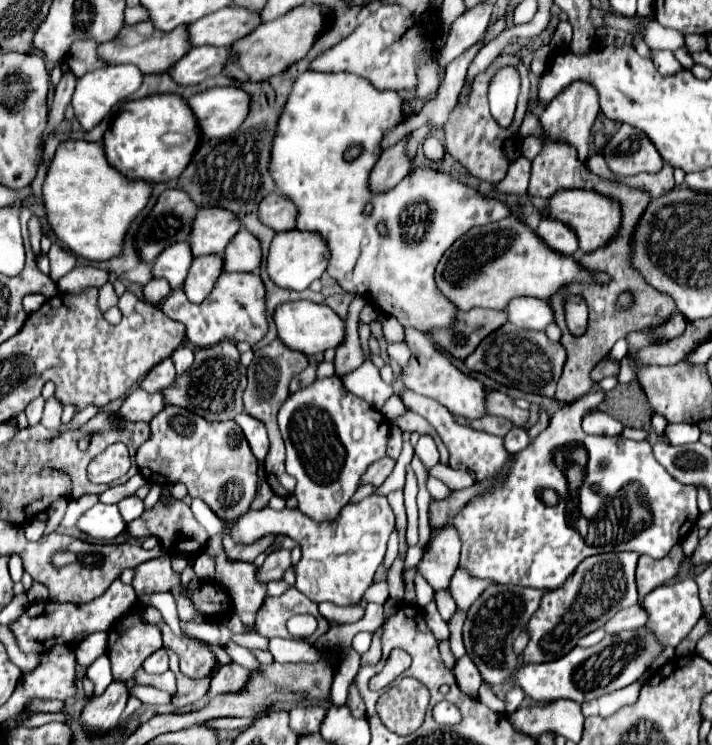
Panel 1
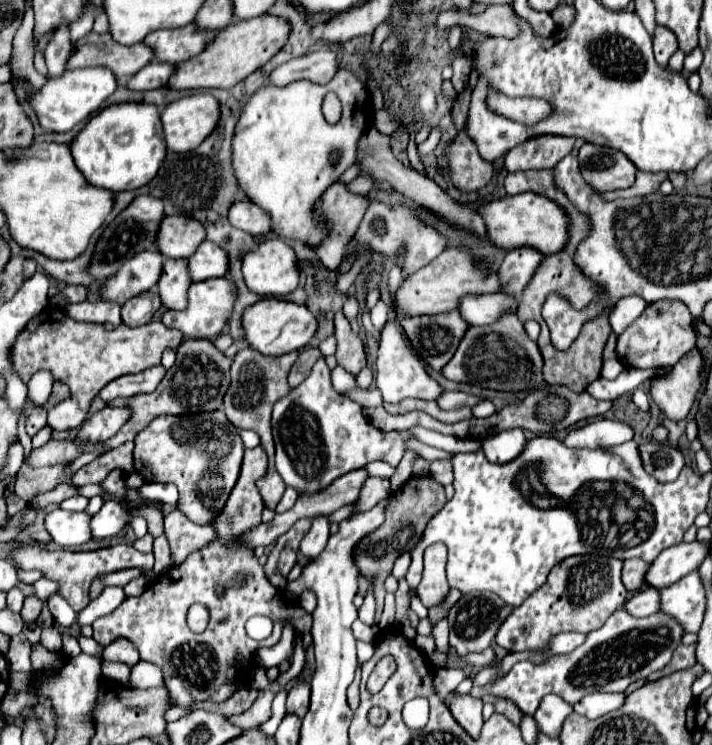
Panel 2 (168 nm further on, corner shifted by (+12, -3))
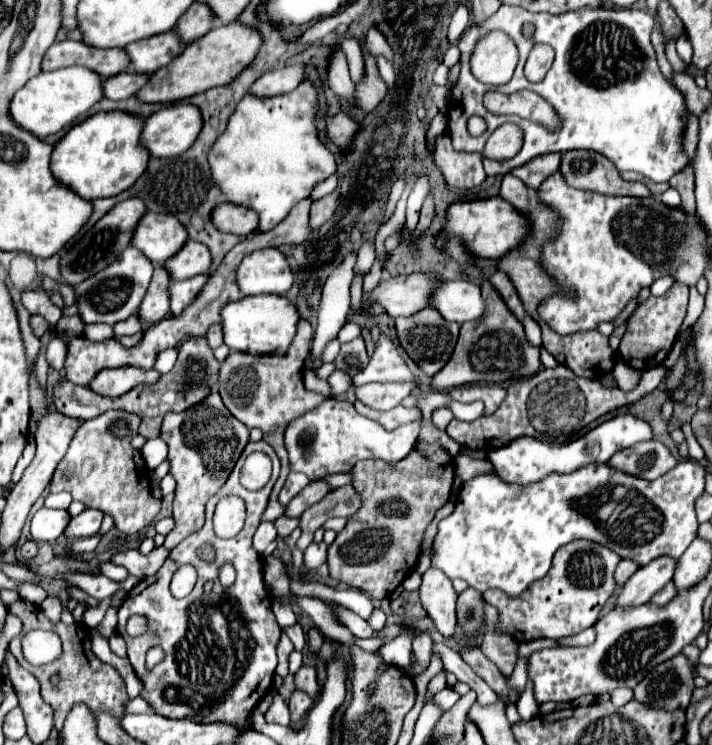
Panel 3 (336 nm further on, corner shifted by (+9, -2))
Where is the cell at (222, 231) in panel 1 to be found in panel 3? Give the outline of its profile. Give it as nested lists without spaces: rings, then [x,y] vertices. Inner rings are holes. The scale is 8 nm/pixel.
[[[145,212],[135,226],[131,246],[143,252],[153,264],[163,264],[171,258],[187,240],[187,230],[175,216],[163,216]]]

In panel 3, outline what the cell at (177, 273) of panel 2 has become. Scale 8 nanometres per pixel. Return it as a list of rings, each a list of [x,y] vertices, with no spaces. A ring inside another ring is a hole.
[[[155,266],[155,274],[151,278],[147,294],[137,310],[137,316],[141,322],[155,324],[169,314],[169,300],[167,300],[169,284],[171,284],[171,278],[167,276],[167,272],[163,272],[161,266]]]

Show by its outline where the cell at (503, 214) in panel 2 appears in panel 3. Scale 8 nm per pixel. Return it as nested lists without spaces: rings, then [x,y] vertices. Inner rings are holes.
[[[497,196],[497,198],[487,198],[487,200],[457,200],[447,208],[447,222],[441,230],[441,236],[435,238],[435,248],[443,252],[445,240],[459,238],[463,240],[461,242],[463,248],[475,260],[483,260],[483,258],[497,260],[499,256],[503,256],[503,252],[509,252],[525,236],[527,236],[527,220],[523,220],[519,212],[515,212],[515,208],[511,208],[503,198]]]

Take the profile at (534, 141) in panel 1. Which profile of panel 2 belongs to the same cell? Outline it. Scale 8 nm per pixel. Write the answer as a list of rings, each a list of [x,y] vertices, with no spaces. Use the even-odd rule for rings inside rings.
[[[540,135],[530,137],[516,145],[506,155],[506,169],[514,171],[528,171],[528,169],[552,169],[556,161],[570,155],[574,149],[576,137],[562,137],[562,135]]]

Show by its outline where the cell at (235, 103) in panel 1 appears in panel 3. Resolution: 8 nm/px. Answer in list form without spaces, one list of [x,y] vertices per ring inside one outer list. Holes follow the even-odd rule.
[[[191,104],[163,106],[145,118],[141,146],[151,158],[175,158],[195,142],[199,128],[203,128],[199,108]]]

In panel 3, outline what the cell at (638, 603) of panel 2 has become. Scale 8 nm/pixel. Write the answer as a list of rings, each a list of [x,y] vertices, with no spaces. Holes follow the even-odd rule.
[[[671,580],[671,582],[667,582],[667,584],[651,598],[651,602],[655,602],[655,604],[667,604],[675,594],[677,594],[677,588],[675,588],[675,584],[673,584],[673,580]]]

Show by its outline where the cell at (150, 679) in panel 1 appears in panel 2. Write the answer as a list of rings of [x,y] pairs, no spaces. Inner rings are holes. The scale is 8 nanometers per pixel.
[[[104,661],[102,663],[102,675],[112,683],[118,683],[122,687],[132,687],[130,685],[130,667],[124,665],[124,663],[108,663],[108,661]]]

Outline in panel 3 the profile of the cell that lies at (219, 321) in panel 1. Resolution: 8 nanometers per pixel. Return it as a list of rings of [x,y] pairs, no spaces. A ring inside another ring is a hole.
[[[199,274],[181,282],[171,282],[169,286],[169,302],[171,302],[171,314],[179,316],[187,304],[199,294],[201,286],[207,282],[207,274]]]

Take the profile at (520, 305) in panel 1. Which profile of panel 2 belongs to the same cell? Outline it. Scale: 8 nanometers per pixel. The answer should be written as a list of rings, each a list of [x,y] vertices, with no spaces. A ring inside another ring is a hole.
[[[506,293],[464,297],[464,301],[460,301],[460,313],[472,325],[492,325],[502,315],[516,313],[516,309],[518,309],[518,299]]]

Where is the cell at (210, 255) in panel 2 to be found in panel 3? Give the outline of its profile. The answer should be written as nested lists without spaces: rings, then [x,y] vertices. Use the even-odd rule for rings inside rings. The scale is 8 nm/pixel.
[[[187,240],[181,250],[163,262],[171,280],[187,280],[197,274],[207,274],[209,270],[209,252],[207,246]]]

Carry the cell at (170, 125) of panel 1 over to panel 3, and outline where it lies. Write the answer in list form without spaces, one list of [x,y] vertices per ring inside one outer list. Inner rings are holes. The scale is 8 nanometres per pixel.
[[[97,112],[75,124],[55,146],[51,154],[51,174],[61,186],[73,190],[85,200],[109,198],[131,188],[147,168],[149,156],[139,148],[139,124],[143,120],[125,112]]]

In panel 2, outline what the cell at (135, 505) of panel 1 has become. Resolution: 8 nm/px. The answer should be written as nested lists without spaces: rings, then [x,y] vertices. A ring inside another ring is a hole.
[[[106,501],[104,507],[92,517],[92,537],[106,539],[118,535],[130,523],[130,513],[118,501]]]

